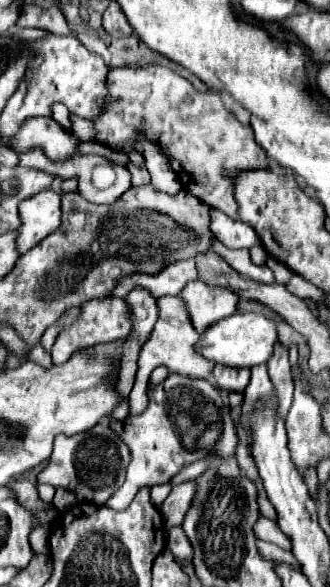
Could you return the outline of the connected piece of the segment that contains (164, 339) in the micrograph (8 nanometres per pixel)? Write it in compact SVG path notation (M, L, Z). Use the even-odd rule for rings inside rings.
M161 296L161 298L157 298L157 308L159 308L159 318L155 322L155 328L139 352L137 378L149 378L149 374L159 364L165 364L169 368L169 372L185 374L191 378L209 378L213 366L205 364L205 360L201 360L201 356L197 356L197 352L193 352L193 342L197 342L197 336L201 336L201 334L197 330L193 330L193 326L189 324L189 314L185 312L181 298L179 296Z

